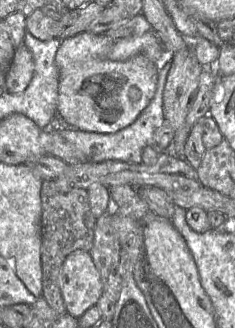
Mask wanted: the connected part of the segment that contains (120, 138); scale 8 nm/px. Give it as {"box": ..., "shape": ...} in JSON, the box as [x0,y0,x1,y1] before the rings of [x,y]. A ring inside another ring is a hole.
{"box":[56,61,171,164],"shape":[[[168,61],[163,67],[159,67],[157,88],[154,97],[134,123],[126,128],[111,134],[87,132],[73,127],[66,127],[56,131],[58,131],[66,141],[72,143],[78,150],[83,152],[89,159],[89,162],[102,163],[105,161],[120,161],[141,164],[142,150],[146,146],[153,146],[155,142],[155,131],[165,120],[163,111],[163,92],[170,68],[171,61]]]}

